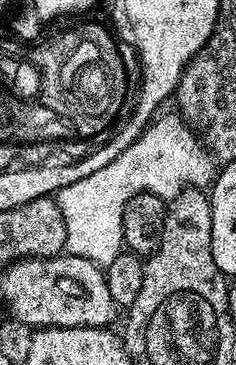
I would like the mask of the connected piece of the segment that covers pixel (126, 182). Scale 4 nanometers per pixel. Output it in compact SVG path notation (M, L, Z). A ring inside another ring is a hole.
M165 112L157 116L144 133L114 163L94 171L94 175L86 175L86 179L78 179L78 183L70 183L70 187L62 187L55 194L54 200L62 211L62 219L66 219L65 250L73 257L90 259L95 265L107 267L114 263L114 259L125 248L123 239L123 212L130 199L139 193L153 193L170 203L185 189L189 187L204 187L215 178L218 172L217 162L208 152L203 140L198 136L197 130L184 120L179 112Z

